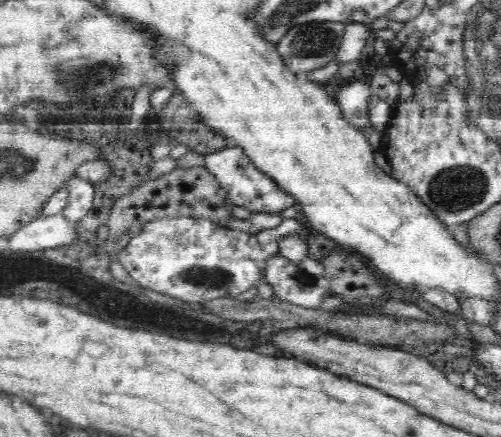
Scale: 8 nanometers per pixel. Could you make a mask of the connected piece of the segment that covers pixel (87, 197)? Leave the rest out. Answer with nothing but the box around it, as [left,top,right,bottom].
[61,175,95,225]

